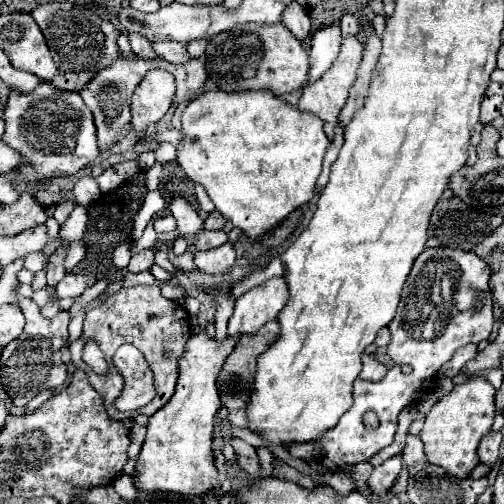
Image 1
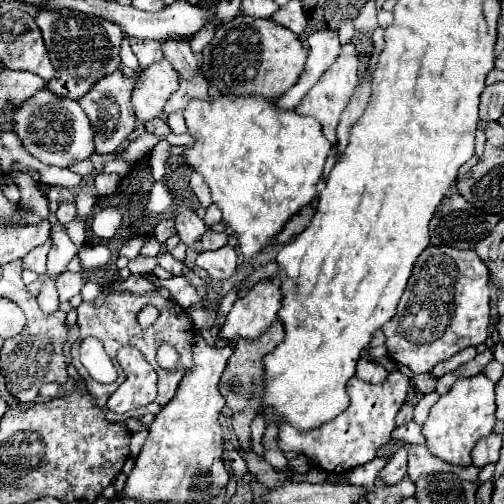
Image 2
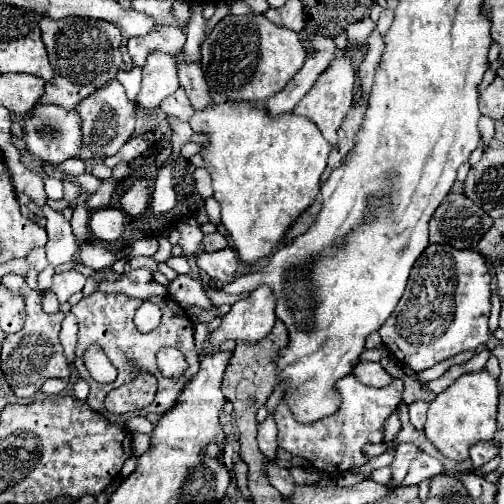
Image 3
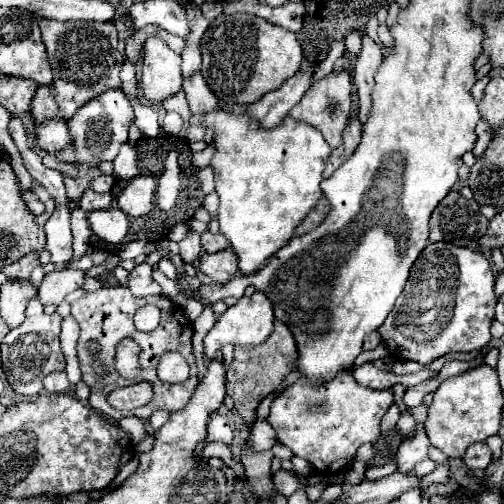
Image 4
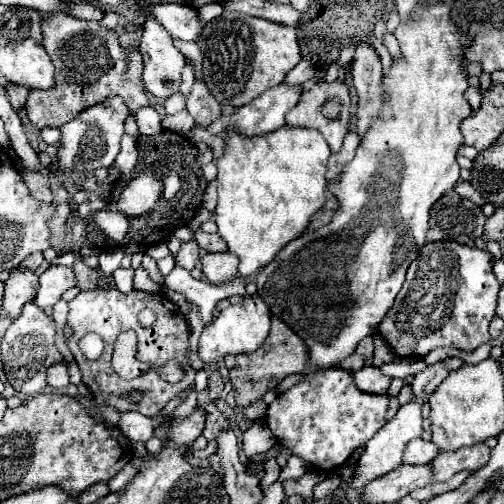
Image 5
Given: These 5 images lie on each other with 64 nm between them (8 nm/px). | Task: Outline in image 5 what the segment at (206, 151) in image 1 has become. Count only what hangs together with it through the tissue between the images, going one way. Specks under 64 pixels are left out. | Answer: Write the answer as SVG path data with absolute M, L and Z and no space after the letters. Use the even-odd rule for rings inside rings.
M282 126L270 134L262 136L244 136L234 128L224 130L228 136L224 140L224 152L216 160L218 168L218 206L214 212L218 234L228 242L228 250L232 250L240 258L238 272L242 278L256 274L264 268L290 240L298 238L314 212L318 212L326 202L326 162L330 158L330 148L320 132L312 128L296 128Z

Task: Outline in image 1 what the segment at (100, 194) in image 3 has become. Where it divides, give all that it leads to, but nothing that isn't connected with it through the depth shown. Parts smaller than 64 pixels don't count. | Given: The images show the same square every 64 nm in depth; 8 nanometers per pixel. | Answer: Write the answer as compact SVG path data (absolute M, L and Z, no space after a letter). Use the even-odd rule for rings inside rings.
M108 166L108 168L96 178L96 182L98 182L98 186L100 186L102 192L110 192L110 190L114 190L114 188L120 186L118 174L116 174L116 170L114 170L112 166Z

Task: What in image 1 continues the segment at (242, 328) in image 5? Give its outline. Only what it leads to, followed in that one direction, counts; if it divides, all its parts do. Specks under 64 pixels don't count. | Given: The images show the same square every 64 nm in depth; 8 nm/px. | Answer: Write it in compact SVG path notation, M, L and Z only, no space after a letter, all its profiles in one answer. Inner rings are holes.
M284 276L266 280L236 300L236 310L228 322L228 336L258 332L268 320L276 320L288 302L288 284Z

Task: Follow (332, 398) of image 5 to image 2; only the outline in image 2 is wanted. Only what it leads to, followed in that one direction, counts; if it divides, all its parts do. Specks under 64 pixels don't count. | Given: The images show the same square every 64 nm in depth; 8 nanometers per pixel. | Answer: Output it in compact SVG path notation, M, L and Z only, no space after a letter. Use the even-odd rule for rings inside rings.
M396 370L388 374L383 384L370 384L352 378L348 382L348 394L350 394L350 408L346 408L338 418L330 420L322 428L316 428L312 432L298 432L296 428L282 424L278 434L278 446L282 452L288 450L300 450L306 456L314 458L324 470L328 472L348 472L356 466L362 466L376 458L376 450L392 440L392 430L396 428L394 416L405 403L408 386L411 379Z

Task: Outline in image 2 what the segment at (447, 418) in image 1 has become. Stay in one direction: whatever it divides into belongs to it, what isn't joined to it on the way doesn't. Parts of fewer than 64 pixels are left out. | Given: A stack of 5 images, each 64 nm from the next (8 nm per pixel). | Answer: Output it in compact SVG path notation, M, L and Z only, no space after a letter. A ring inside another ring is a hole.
M476 374L472 378L456 380L448 394L440 396L440 400L430 408L430 414L422 426L422 434L426 438L426 448L432 456L454 464L454 466L470 466L472 458L470 452L474 444L492 434L496 424L494 416L494 382L488 380L484 374Z

